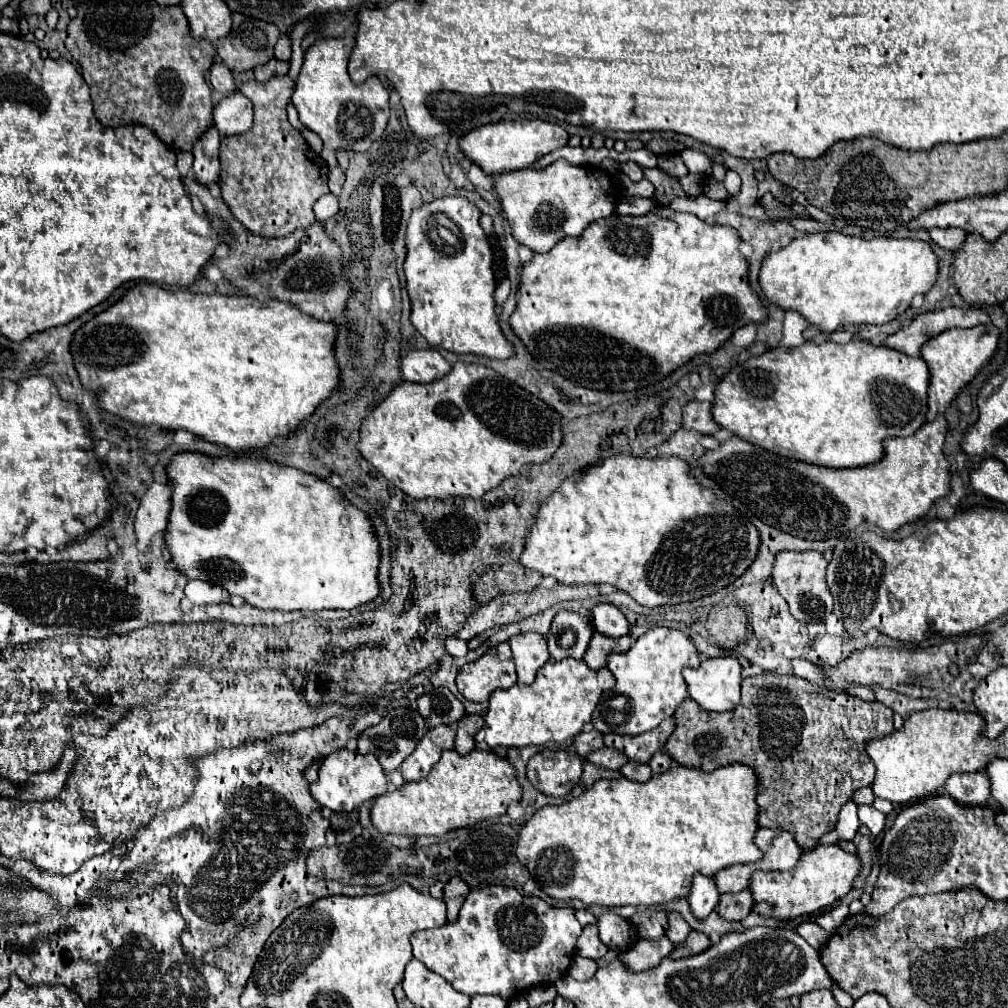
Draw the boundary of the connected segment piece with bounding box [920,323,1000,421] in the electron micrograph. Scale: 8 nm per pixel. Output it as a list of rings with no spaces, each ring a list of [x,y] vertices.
[[[976,325],[976,327],[966,327],[966,329],[950,329],[944,331],[942,335],[936,335],[934,339],[926,341],[922,345],[920,357],[926,361],[930,369],[930,385],[928,385],[928,421],[932,421],[938,413],[946,411],[952,399],[958,395],[958,391],[970,383],[978,371],[992,359],[996,351],[1000,331],[992,325]]]

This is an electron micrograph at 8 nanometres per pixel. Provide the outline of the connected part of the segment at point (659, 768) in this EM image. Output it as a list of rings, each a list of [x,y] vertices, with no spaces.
[[[658,751],[658,753],[648,761],[648,767],[652,769],[654,775],[658,775],[658,773],[664,773],[664,771],[668,771],[668,769],[672,767],[672,759],[670,759],[666,753]]]

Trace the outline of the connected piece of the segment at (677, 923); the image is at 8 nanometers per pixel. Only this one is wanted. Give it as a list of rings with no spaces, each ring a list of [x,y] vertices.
[[[678,911],[668,913],[668,921],[670,921],[670,929],[666,931],[668,939],[670,939],[674,945],[684,943],[684,941],[686,941],[686,935],[692,931],[692,927],[682,919],[682,915],[678,915]]]

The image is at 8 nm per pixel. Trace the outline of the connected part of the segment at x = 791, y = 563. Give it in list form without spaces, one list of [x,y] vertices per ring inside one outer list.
[[[782,551],[776,555],[772,575],[770,575],[772,585],[788,603],[794,619],[802,623],[810,623],[810,621],[822,621],[826,619],[826,615],[832,613],[832,597],[826,587],[826,567],[828,561],[818,551],[802,551],[802,553]]]

